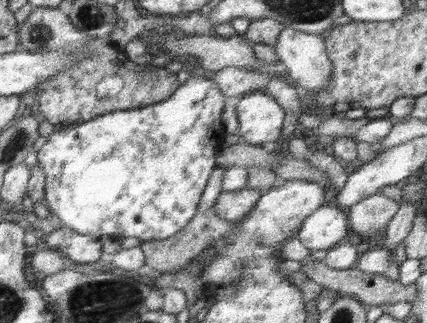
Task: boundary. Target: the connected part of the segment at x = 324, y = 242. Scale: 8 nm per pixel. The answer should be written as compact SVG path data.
M322 206L315 210L298 231L299 240L309 250L328 250L352 237L347 210L338 206Z

